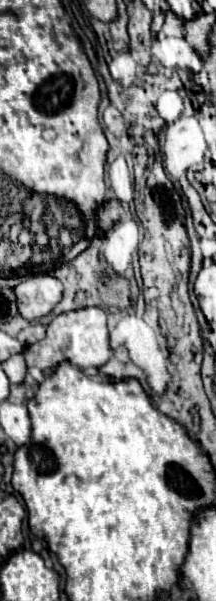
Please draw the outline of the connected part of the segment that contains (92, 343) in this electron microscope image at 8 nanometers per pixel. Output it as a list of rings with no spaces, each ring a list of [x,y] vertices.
[[[85,307],[85,309],[77,309],[77,311],[57,315],[49,323],[45,339],[29,345],[23,355],[25,355],[25,361],[27,361],[29,367],[37,367],[43,373],[55,371],[61,361],[69,361],[79,369],[87,369],[87,367],[99,369],[111,357],[105,311],[99,309],[99,307]]]

